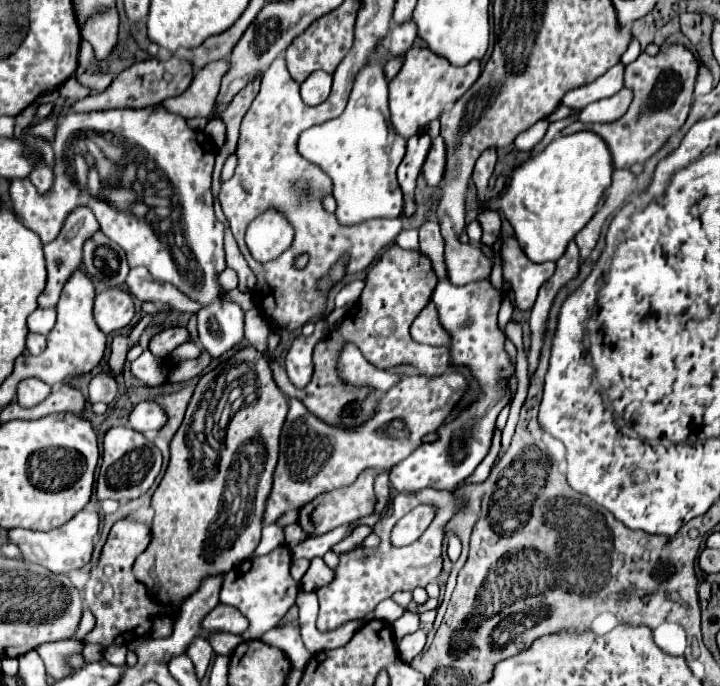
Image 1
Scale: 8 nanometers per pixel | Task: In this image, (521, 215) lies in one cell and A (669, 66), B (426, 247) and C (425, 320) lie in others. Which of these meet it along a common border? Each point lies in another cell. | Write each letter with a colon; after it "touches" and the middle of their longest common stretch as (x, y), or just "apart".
A: touches (600, 137)
B: apart
C: apart

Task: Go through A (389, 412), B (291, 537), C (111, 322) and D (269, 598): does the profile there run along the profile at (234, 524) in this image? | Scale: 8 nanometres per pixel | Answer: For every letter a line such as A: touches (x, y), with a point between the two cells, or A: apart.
A: touches (273, 475)
B: apart
C: apart
D: touches (239, 564)

